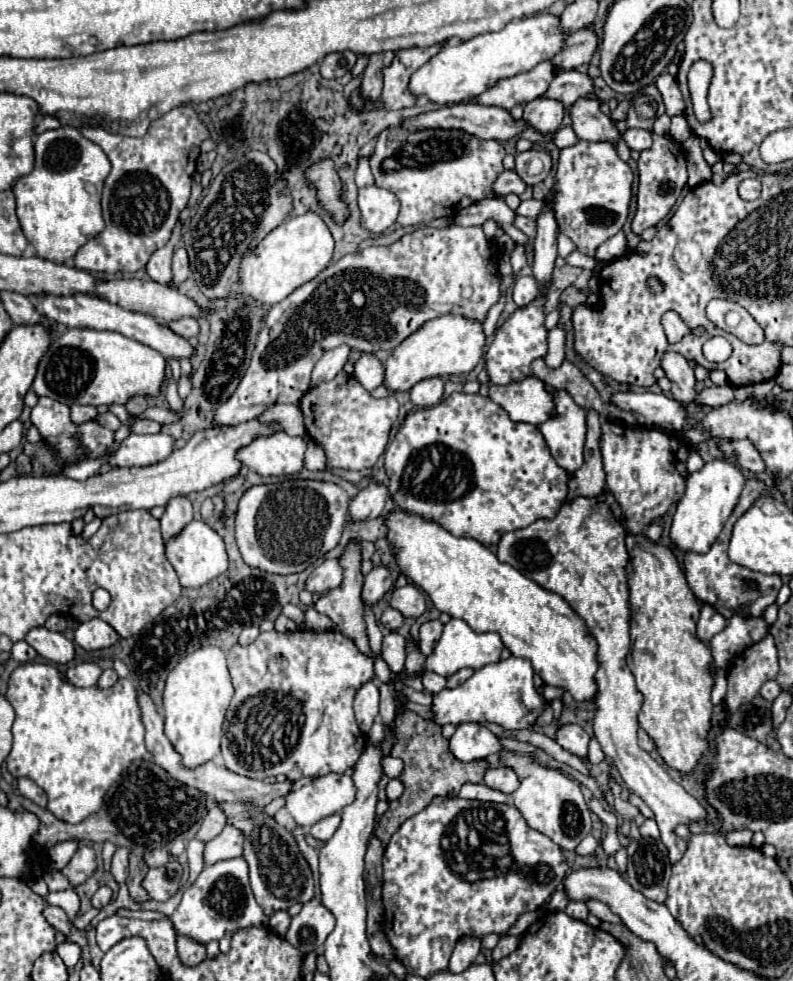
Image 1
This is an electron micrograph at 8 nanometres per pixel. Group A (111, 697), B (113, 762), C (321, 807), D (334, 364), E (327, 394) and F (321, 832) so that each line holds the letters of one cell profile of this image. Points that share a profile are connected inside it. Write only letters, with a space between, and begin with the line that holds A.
A B
C
D
E
F

